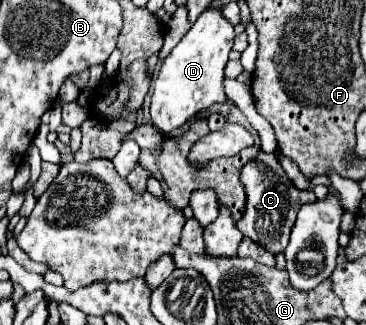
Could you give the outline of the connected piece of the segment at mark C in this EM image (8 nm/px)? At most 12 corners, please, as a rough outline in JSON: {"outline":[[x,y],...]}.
{"outline":[[274,153],[240,171],[238,229],[282,253],[300,205],[316,201]]}

